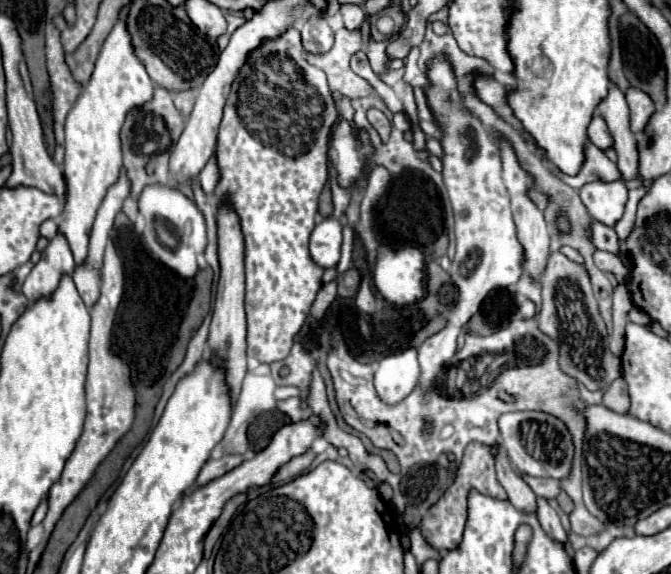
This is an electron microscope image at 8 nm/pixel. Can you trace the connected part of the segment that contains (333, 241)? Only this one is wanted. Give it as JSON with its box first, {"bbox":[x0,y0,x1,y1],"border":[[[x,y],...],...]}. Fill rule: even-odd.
{"bbox":[309,217,341,269],"border":[[[327,217],[311,233],[309,241],[311,259],[323,269],[331,269],[339,261],[339,251],[341,251],[341,223],[335,217]]]}

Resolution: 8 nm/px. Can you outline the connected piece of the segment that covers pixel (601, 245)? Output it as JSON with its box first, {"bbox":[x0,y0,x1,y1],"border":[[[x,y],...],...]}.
{"bbox":[589,221,619,253],"border":[[[593,221],[589,225],[589,233],[591,233],[591,241],[597,249],[603,249],[603,251],[609,251],[609,253],[619,251],[619,239],[617,239],[613,227],[607,227],[599,221]]]}

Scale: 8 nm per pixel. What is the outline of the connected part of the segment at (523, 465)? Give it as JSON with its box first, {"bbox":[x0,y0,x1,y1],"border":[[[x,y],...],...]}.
{"bbox":[499,411,575,481],"border":[[[517,411],[501,415],[499,429],[501,429],[501,441],[507,447],[509,459],[517,471],[527,473],[531,477],[553,477],[557,481],[569,477],[575,447],[571,433],[561,419],[539,411]]]}

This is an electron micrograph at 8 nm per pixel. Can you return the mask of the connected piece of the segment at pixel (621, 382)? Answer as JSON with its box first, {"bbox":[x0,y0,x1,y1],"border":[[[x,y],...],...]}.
{"bbox":[603,377,629,413],"border":[[[623,377],[615,379],[611,387],[603,395],[603,405],[609,407],[615,413],[627,413],[629,409],[629,393],[627,393],[627,383]]]}

